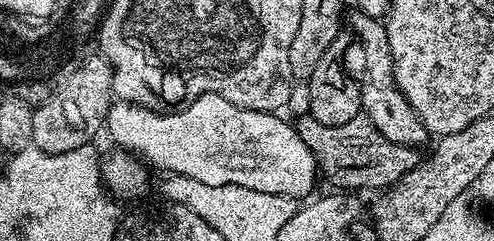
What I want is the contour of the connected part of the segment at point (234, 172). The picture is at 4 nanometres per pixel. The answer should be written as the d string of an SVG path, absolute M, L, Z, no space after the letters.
M214 93L196 97L172 111L145 109L142 105L130 105L128 101L119 101L117 105L110 105L104 128L107 133L109 129L109 137L114 141L112 144L116 148L140 157L146 166L154 170L166 169L166 174L190 177L204 185L238 185L251 191L305 199L310 196L308 193L312 191L313 184L317 179L319 181L316 157L297 133L296 124L288 125L276 112L264 113L251 111L247 107L235 107L235 103Z

